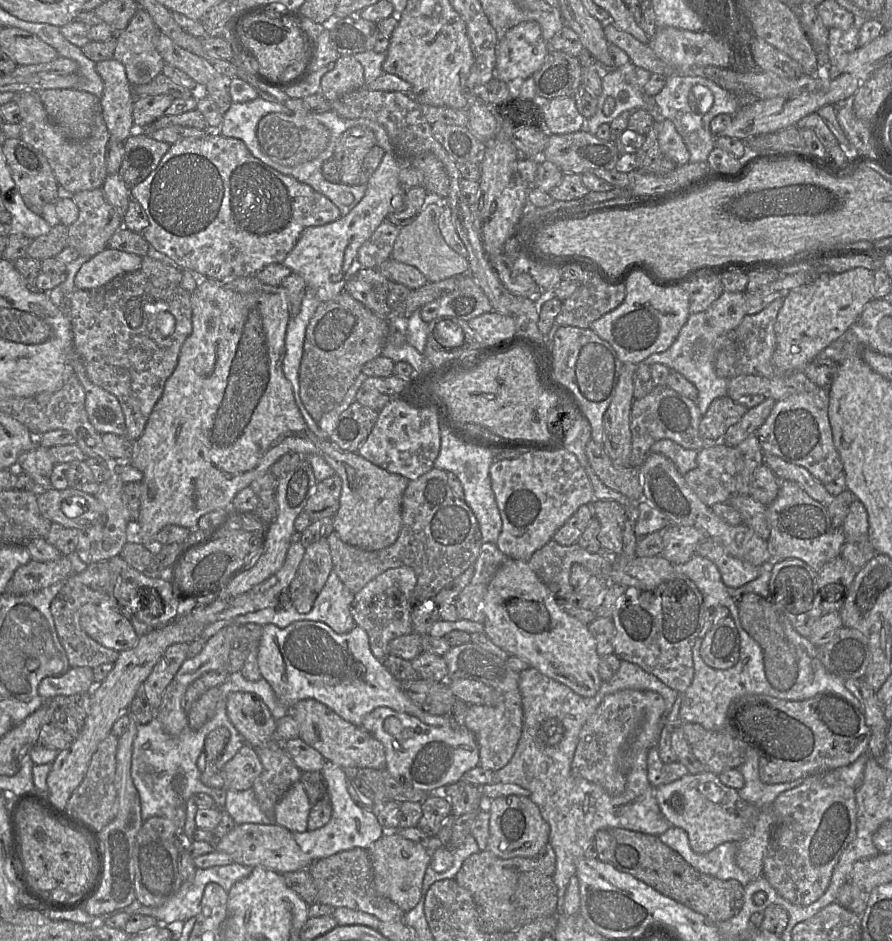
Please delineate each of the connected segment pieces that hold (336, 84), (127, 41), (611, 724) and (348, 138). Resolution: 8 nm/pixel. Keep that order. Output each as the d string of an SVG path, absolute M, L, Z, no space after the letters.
M352 55L340 56L334 69L322 77L320 93L332 102L365 86L363 66Z
M139 7L128 26L116 34L113 59L123 64L131 86L149 83L162 73L165 61L157 50L159 33L149 13Z
M624 689L606 695L580 730L572 760L573 772L600 785L611 796L621 795L637 754L657 747L659 721L664 711L665 701L657 692Z
M353 126L341 135L334 149L333 158L340 165L340 183L358 185L365 156L376 145L372 130L365 126Z

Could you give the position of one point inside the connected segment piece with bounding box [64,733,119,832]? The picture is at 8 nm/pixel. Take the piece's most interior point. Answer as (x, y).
(95, 803)

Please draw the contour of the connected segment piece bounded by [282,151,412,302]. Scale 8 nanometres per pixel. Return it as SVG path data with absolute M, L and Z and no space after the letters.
M394 151L385 152L378 168L367 181L360 202L347 215L333 222L306 228L284 259L282 264L300 275L319 301L330 301L345 290L346 272L357 257L359 248L390 213L404 210L406 192L400 186L398 175L401 169L411 166L411 159L400 158Z

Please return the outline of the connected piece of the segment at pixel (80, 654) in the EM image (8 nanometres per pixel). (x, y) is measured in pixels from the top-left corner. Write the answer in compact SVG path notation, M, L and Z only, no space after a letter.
M72 573L67 579L64 587L54 597L51 603L51 613L54 619L56 631L62 644L68 662L73 667L90 667L96 668L105 663L114 664L118 659L119 652L106 648L92 638L90 638L80 625L80 611L83 605L87 603L100 603L103 601L111 601L112 599L107 592L97 591L82 584L77 574Z

